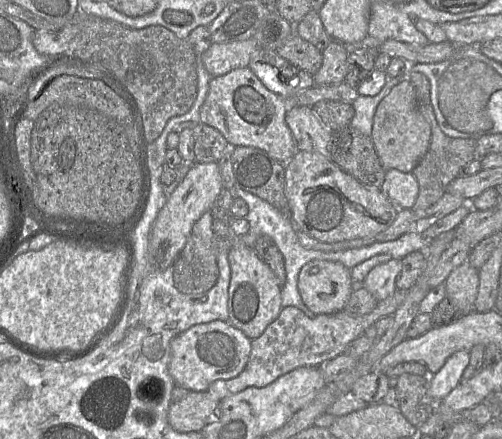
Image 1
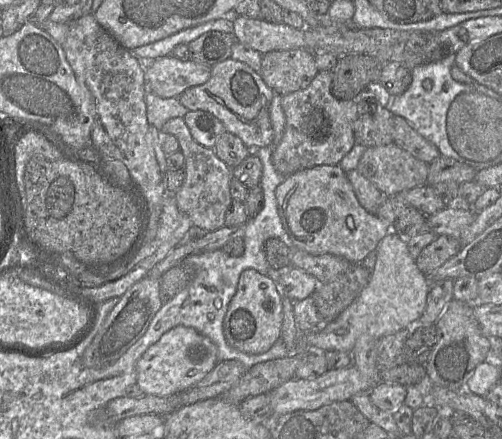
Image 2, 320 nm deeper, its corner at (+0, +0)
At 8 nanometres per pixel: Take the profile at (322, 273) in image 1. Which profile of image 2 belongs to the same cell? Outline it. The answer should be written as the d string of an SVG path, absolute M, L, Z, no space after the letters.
M294 266L276 270L280 270L278 286L282 296L291 300L310 297L319 284L316 277Z

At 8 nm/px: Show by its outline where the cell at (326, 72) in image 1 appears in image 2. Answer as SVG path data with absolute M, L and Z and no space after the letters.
M320 70L311 83L300 90L282 95L286 118L280 141L272 145L272 164L283 176L318 165L339 165L355 144L353 124L358 117L356 100L340 100L331 92L332 71Z

